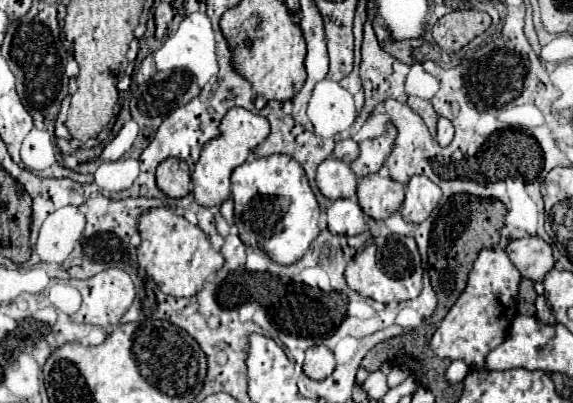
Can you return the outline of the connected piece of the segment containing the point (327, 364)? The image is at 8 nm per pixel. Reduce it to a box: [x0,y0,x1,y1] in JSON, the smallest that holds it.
[304,344,334,380]

